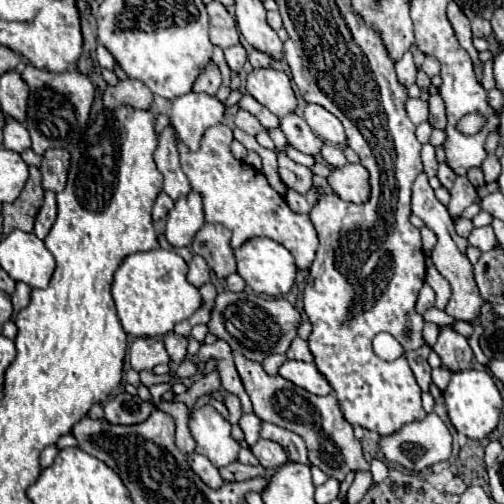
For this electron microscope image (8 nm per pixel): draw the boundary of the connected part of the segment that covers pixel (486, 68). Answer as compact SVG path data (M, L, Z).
M489 60L489 63L483 65L483 77L481 77L481 85L491 91L495 87L495 79L493 75L493 61Z

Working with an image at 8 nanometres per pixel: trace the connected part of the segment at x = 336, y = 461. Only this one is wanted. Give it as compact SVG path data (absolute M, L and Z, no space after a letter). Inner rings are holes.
M233 353L235 367L241 375L243 387L247 395L251 397L253 411L261 421L269 421L273 425L285 427L289 431L295 431L301 435L307 443L309 451L309 461L317 465L321 471L325 471L329 477L337 477L339 481L345 479L349 471L369 471L369 463L363 459L361 453L361 443L353 435L351 423L341 415L341 405L337 403L335 395L319 397L313 395L291 381L283 379L281 375L267 375L261 367L261 363L253 363L245 359L243 355Z

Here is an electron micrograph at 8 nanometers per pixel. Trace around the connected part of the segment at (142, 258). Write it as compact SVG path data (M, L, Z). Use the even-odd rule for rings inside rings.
M153 249L129 255L115 273L113 299L125 333L133 337L163 337L175 323L189 319L201 307L199 289L187 281L187 263L173 251Z

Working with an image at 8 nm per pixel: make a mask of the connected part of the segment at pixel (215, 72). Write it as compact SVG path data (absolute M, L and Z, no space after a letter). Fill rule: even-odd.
M211 61L205 65L205 71L201 71L201 75L197 77L195 85L193 85L193 91L197 93L209 93L209 95L215 95L217 89L221 85L221 71L219 67Z

